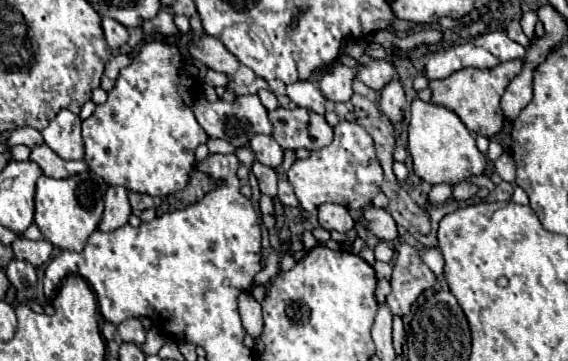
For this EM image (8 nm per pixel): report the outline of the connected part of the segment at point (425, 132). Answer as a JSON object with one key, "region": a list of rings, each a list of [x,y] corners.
{"region":[[[412,101],[408,151],[414,161],[414,173],[428,183],[460,183],[470,175],[482,175],[486,167],[486,157],[478,151],[474,135],[466,129],[462,119],[448,107],[440,107],[430,101]]]}

